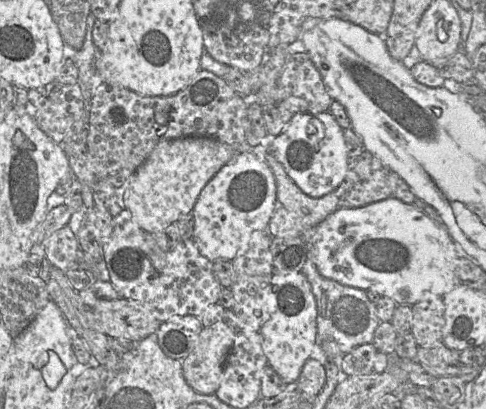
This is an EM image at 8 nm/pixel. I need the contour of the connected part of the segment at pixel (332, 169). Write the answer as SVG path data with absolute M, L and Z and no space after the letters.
M328 111L296 113L279 135L269 139L268 149L303 193L320 198L335 191L346 175L349 157L343 132Z

